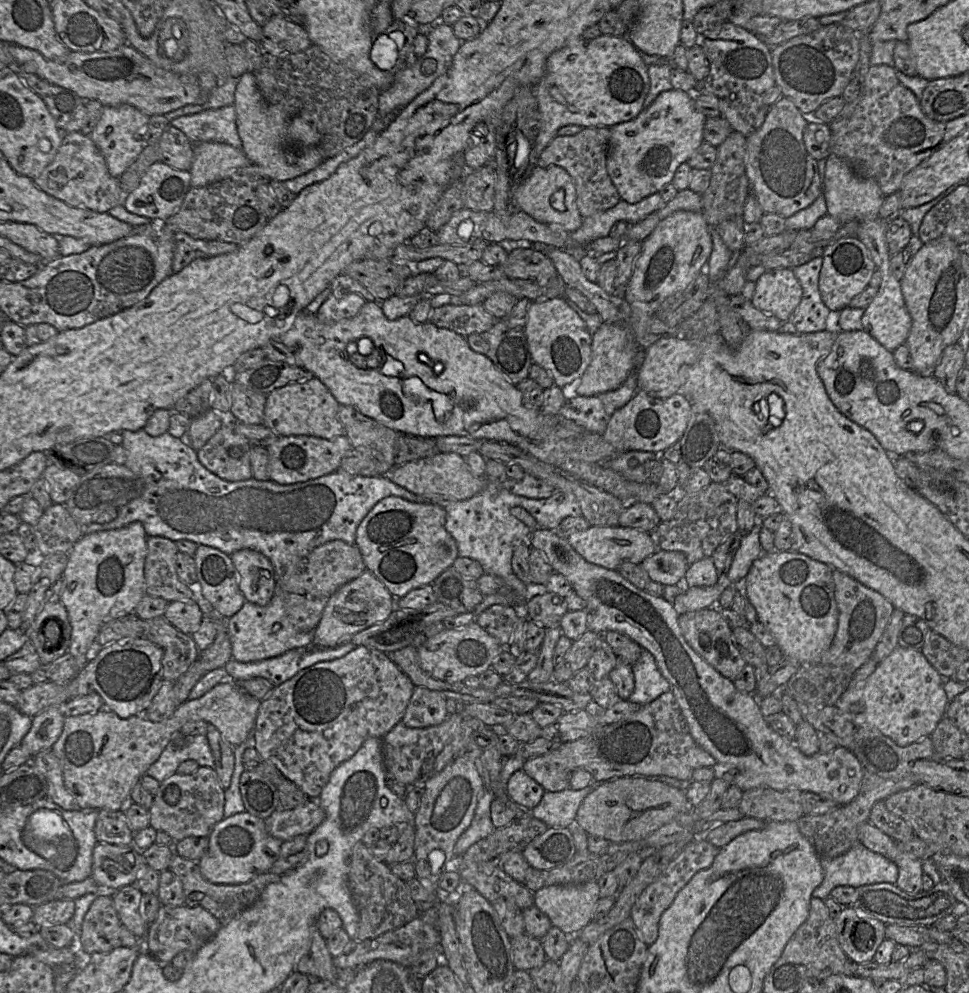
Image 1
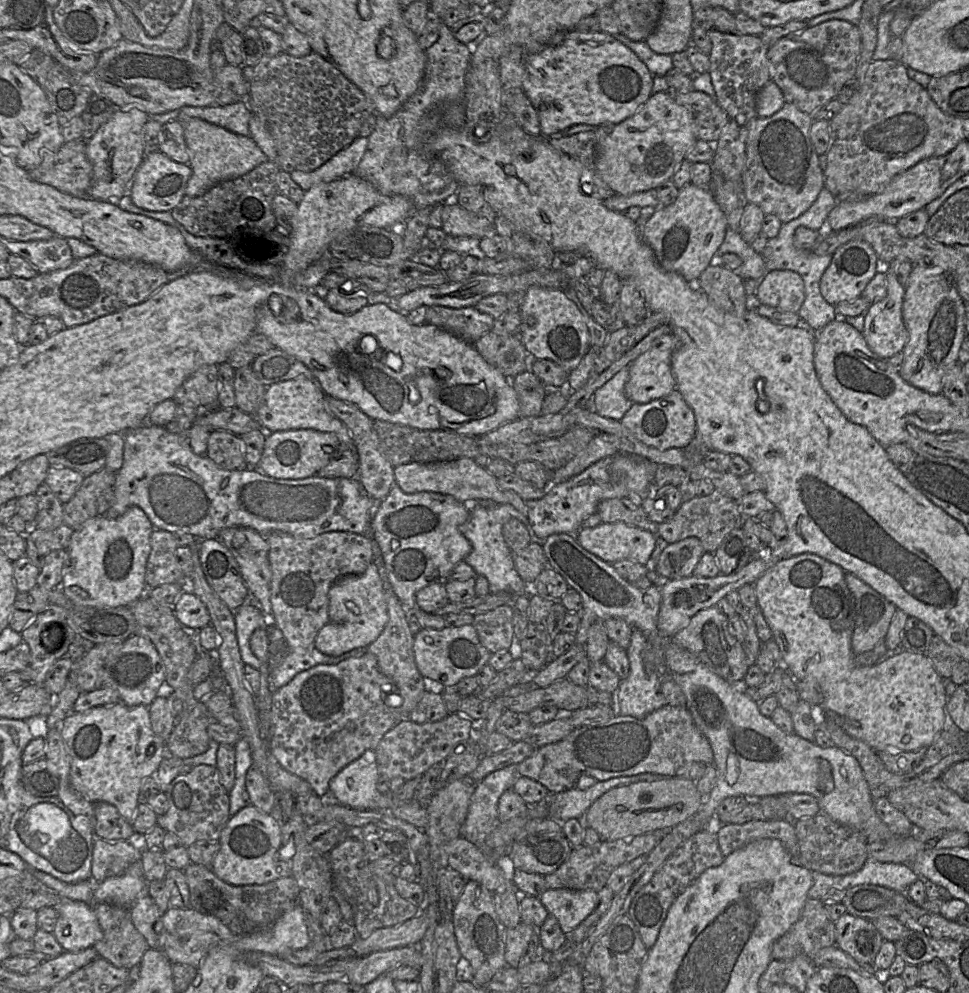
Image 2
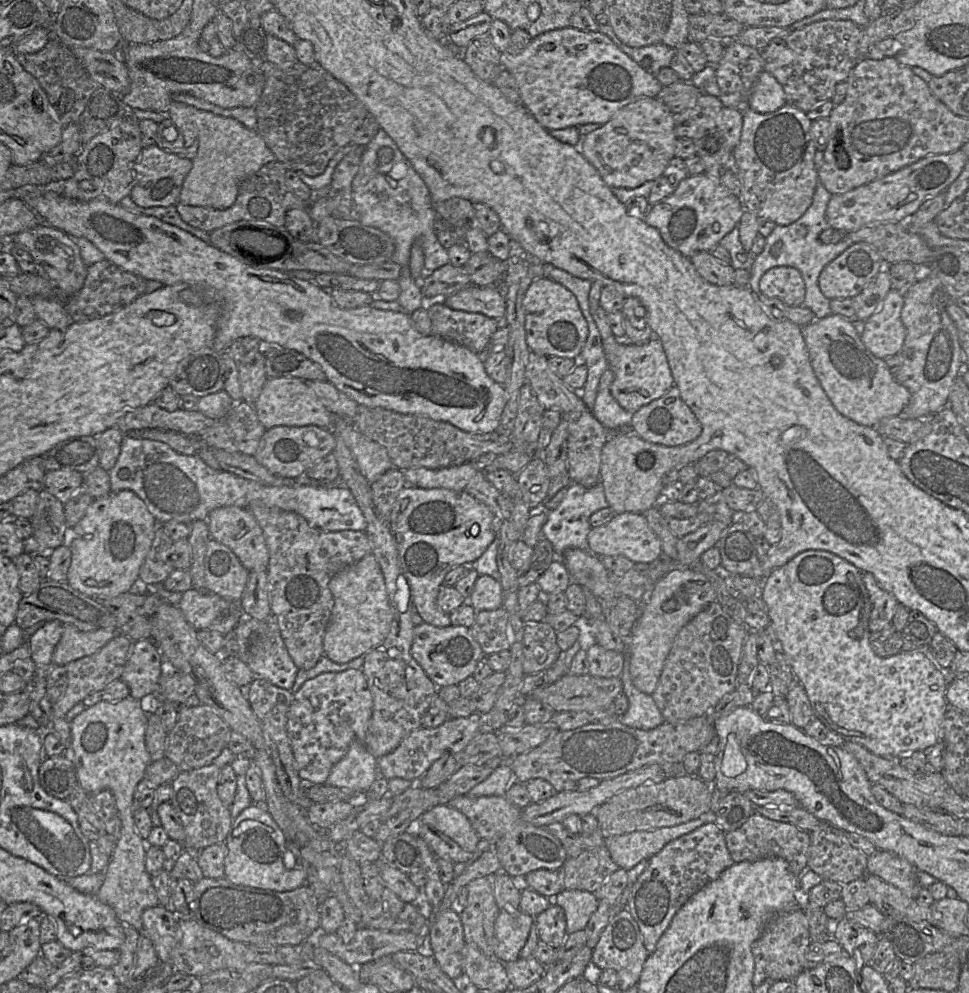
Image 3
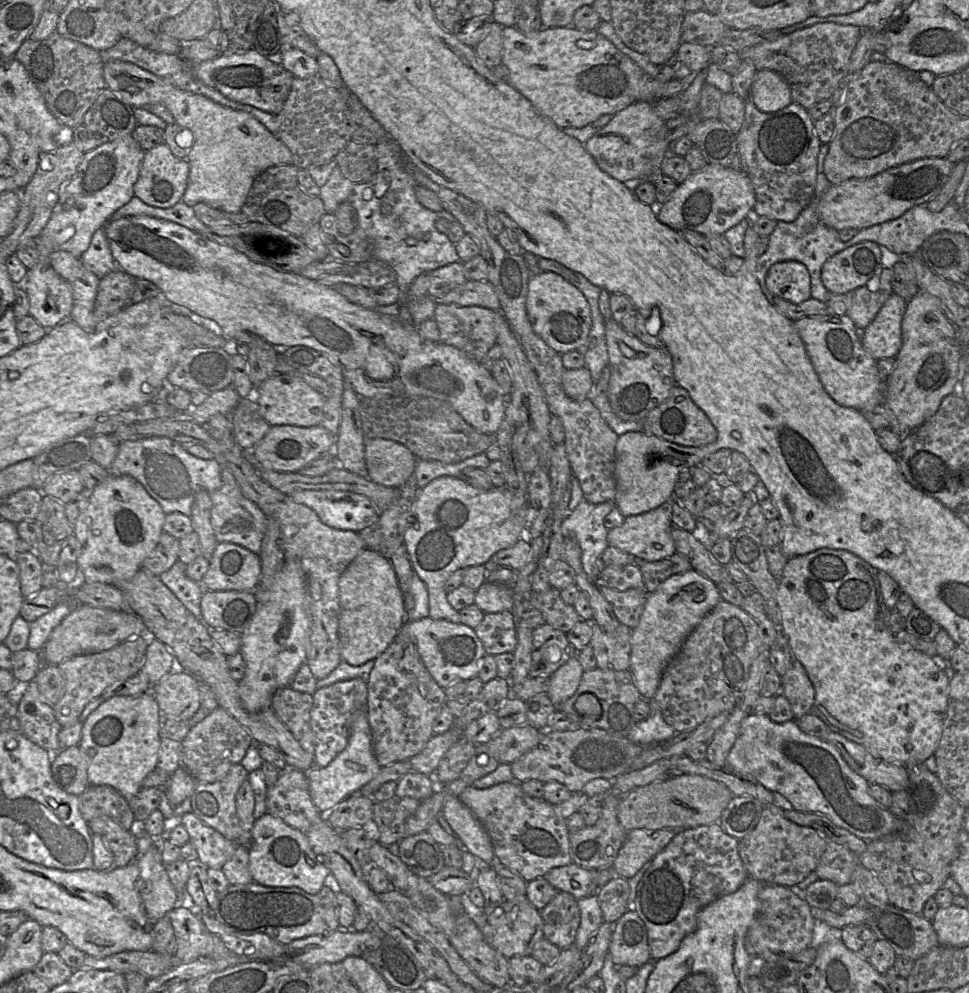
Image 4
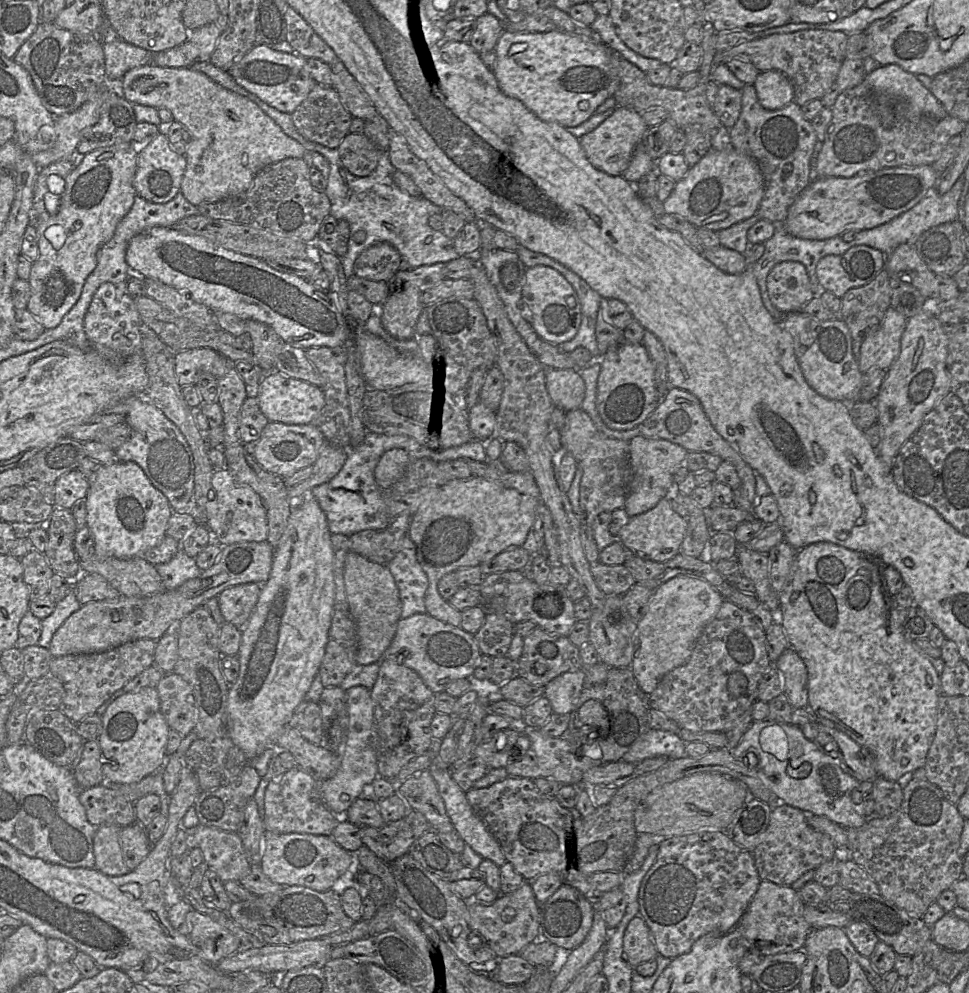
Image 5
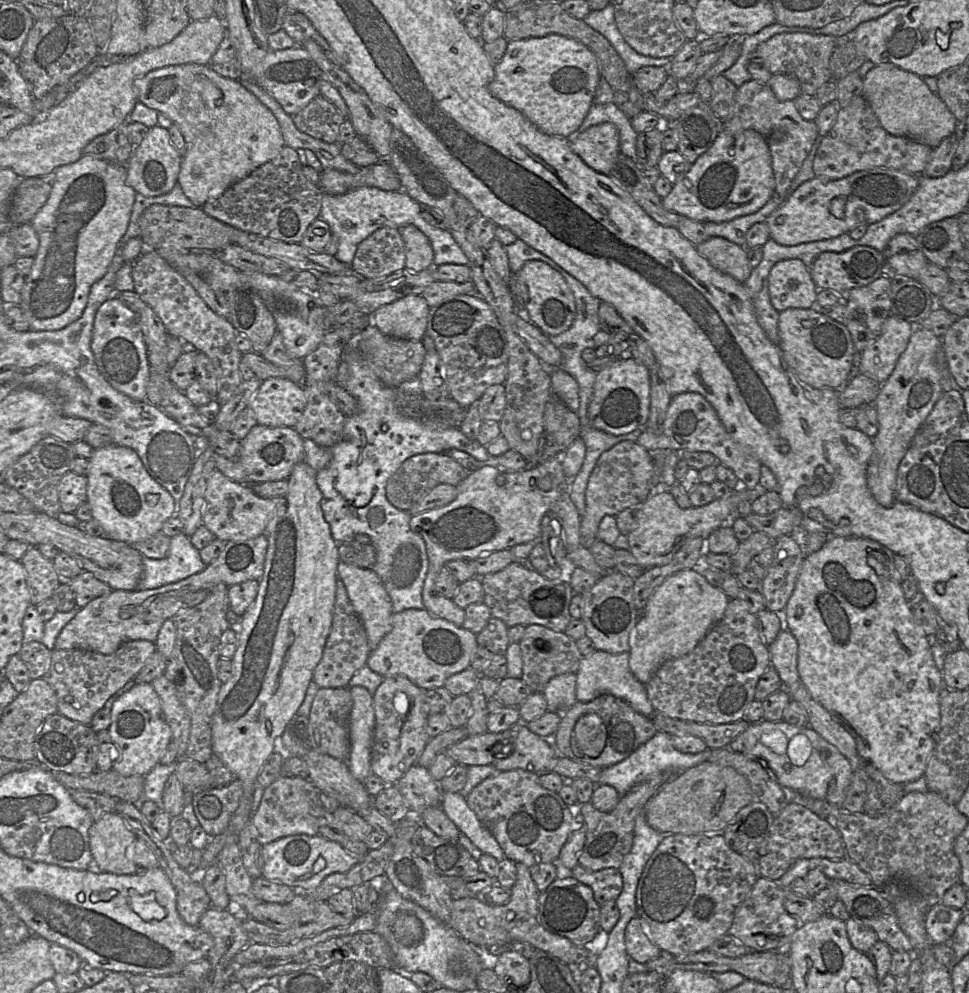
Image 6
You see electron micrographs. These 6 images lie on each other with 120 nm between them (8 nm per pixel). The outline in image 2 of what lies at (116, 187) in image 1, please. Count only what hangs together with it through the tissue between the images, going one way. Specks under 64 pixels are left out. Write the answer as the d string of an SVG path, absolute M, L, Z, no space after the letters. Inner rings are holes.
M83 139L65 142L57 152L45 157L39 166L27 171L36 182L50 185L72 196L87 197L93 177L93 166L87 158L86 151L87 142Z

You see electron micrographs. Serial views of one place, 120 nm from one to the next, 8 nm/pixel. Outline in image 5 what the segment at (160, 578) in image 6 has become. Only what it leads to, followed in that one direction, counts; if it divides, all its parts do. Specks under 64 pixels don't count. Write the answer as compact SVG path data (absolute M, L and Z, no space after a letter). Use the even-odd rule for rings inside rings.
M179 542L179 550L176 555L167 563L155 565L157 572L159 573L165 590L174 590L184 584L186 581L198 578L202 570L197 566L195 558L188 556L181 548Z

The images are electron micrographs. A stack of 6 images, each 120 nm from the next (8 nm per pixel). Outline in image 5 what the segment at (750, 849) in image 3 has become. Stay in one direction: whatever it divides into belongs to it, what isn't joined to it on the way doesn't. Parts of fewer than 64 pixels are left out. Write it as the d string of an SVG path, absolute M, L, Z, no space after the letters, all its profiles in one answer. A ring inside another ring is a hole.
M788 804L773 805L770 822L765 833L752 851L755 865L761 880L781 886L790 886L809 870L840 854L831 837L814 829L804 811Z

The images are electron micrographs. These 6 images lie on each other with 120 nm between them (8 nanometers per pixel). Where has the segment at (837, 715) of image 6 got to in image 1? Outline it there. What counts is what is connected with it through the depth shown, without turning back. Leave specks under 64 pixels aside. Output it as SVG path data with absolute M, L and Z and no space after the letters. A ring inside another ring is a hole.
M773 550L758 557L743 580L746 599L754 606L757 621L775 638L784 657L796 660L799 665L820 664L823 654L829 649L837 629L838 609L834 596L832 568L808 556L788 551ZM897 647L895 648L886 658L884 658L880 663L878 663L877 667L875 668L875 670L873 671L873 673L871 675L868 676L868 678L866 678L864 681L861 681L859 683L857 683L855 685L855 687L848 687L843 694L839 697L839 699L836 701L835 706L855 725L855 726L867 726L867 727L873 727L876 728L877 730L879 730L882 734L884 734L885 736L889 737L890 739L892 739L897 745L899 746L908 746L914 742L917 742L919 740L921 740L924 737L930 737L930 735L933 733L933 731L935 730L935 728L937 727L938 723L941 721L941 719L943 717L945 717L945 709L947 707L947 696L946 696L946 692L944 690L944 679L949 679L949 678L943 678L938 671L929 663L929 661L927 660L927 658L923 655L921 650L914 650L914 649L908 649L908 648L903 648L903 647Z

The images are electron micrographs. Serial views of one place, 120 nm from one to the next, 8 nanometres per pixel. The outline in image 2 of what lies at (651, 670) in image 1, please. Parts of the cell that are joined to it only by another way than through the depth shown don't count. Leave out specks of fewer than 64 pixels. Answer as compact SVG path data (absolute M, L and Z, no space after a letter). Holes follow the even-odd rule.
M633 628L627 656L630 662L629 676L620 681L612 707L616 715L644 718L667 705L661 692L661 674L648 674L644 666L644 650L647 638L639 629Z

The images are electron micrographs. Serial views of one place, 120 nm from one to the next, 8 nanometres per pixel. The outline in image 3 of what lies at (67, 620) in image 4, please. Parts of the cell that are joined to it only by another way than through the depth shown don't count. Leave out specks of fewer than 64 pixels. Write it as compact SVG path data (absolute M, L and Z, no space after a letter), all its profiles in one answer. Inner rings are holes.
M63 624L62 636L53 652L52 661L54 664L65 666L94 654L118 635L121 635L118 630L82 632L72 624Z

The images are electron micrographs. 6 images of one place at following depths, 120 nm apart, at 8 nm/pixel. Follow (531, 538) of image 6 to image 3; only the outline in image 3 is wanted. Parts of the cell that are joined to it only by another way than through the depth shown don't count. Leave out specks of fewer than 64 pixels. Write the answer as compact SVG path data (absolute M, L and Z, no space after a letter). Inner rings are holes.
M406 486L399 492L392 508L390 529L397 543L401 570L419 615L425 623L450 626L450 615L437 603L440 586L453 568L461 565L471 567L472 562L498 537L494 513L465 490Z

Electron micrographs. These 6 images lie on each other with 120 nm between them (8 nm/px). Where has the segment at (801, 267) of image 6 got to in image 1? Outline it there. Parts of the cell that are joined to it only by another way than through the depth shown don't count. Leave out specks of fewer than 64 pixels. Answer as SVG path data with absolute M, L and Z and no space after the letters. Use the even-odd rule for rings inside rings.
M791 268L768 269L755 282L752 304L785 322L792 317L802 294L802 286Z

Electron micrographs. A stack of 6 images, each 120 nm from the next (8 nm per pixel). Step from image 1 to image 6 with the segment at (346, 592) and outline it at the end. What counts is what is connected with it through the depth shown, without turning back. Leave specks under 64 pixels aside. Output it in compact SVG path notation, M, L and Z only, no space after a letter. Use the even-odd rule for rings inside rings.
M340 560L337 567L337 574L343 581L349 600L365 627L369 647L372 651L392 628L391 618L393 610L391 599L382 580L371 568L360 568Z

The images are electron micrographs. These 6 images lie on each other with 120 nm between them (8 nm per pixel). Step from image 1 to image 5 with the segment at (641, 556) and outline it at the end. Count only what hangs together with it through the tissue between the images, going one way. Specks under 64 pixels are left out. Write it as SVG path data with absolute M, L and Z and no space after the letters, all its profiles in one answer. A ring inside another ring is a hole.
M663 498L654 508L630 517L629 522L618 533L617 540L633 555L646 560L665 562L680 553L680 546L684 540L687 525L687 520L672 509L668 499Z

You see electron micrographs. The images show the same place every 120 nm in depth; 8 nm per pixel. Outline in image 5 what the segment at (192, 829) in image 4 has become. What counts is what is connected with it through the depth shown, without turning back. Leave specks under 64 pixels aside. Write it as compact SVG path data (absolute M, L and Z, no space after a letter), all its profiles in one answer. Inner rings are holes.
M198 824L195 826L203 863L216 872L222 882L240 881L249 872L249 863L237 832Z

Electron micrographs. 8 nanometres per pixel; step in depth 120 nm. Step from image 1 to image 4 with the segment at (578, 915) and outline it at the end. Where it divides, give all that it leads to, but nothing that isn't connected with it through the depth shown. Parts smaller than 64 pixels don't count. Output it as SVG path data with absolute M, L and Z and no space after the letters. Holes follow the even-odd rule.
M596 893L578 899L578 906L581 918L573 945L583 951L593 939L604 918Z

